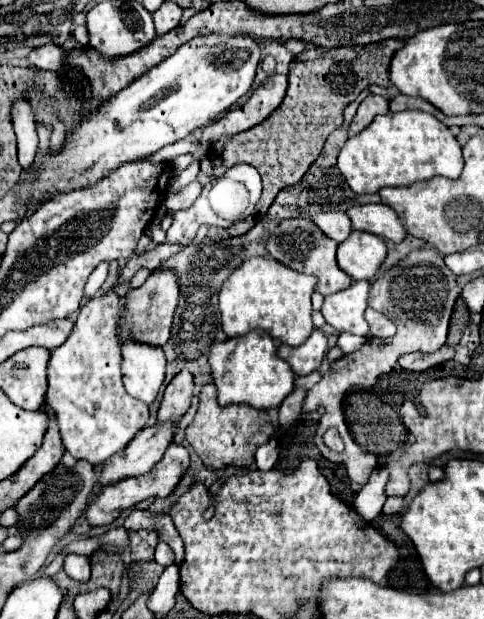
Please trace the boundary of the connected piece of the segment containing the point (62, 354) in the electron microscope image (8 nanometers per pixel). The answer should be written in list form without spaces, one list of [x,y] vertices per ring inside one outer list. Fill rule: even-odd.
[[[113,290],[89,298],[81,306],[71,336],[51,352],[49,360],[49,390],[45,404],[55,414],[65,450],[77,460],[89,460],[93,466],[103,464],[109,456],[125,448],[135,434],[143,430],[143,416],[149,416],[149,406],[129,396],[121,382],[121,306]]]

